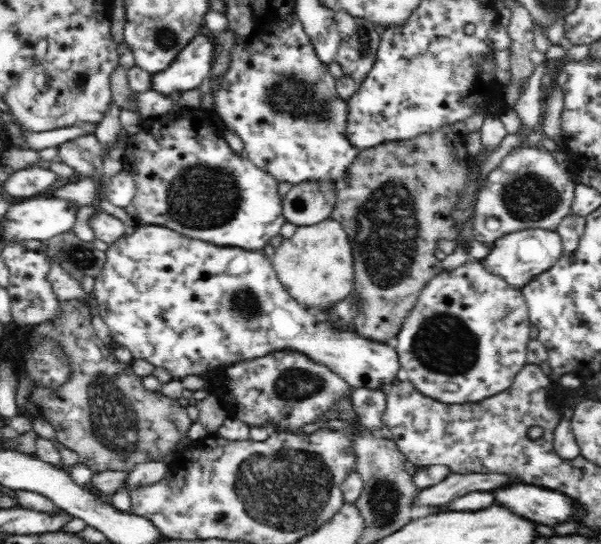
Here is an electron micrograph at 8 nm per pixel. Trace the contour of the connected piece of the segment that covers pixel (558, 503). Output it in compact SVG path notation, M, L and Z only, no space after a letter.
M508 482L504 486L490 490L494 502L516 516L522 516L532 522L571 521L571 507L569 499L555 491L546 488L525 484L522 482Z

